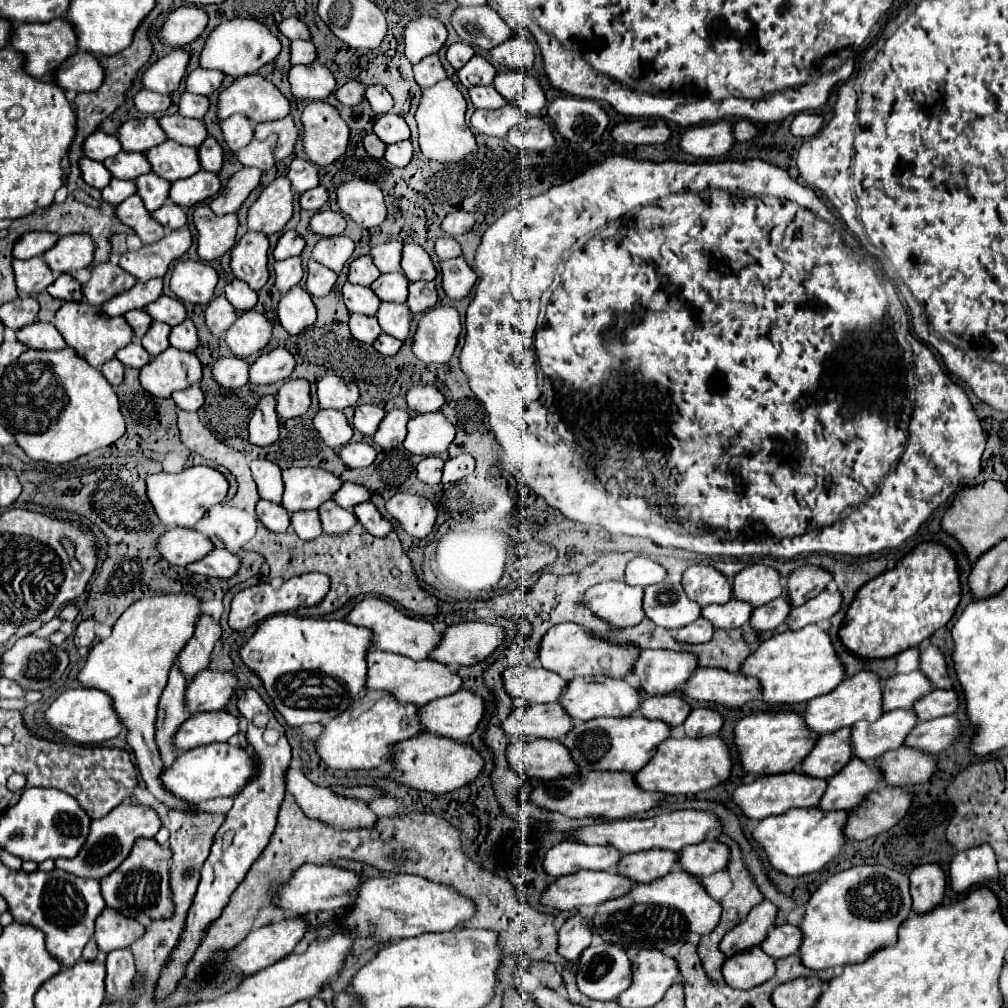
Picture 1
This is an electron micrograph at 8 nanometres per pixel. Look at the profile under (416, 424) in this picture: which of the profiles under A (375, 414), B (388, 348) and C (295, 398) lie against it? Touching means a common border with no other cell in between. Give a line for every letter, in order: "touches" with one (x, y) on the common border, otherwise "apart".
A: apart
B: apart
C: apart

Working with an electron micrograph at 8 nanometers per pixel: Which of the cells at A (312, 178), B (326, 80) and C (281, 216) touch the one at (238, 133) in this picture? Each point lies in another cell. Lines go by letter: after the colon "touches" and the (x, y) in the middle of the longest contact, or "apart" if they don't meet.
A: apart
B: apart
C: apart

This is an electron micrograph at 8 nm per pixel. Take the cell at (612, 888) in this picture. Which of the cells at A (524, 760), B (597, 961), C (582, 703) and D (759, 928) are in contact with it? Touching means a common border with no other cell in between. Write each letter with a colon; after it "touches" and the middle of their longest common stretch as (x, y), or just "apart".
A: apart
B: apart
C: apart
D: apart

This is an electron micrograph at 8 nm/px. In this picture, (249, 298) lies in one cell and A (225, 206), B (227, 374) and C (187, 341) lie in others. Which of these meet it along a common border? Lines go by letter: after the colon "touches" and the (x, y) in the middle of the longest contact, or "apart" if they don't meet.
A: apart
B: apart
C: apart

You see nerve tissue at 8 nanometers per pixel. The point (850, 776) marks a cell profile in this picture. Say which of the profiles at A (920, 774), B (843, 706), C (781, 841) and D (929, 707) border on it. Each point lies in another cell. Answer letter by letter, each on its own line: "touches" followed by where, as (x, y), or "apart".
A: touches (879, 771)
B: apart
C: touches (831, 810)
D: apart

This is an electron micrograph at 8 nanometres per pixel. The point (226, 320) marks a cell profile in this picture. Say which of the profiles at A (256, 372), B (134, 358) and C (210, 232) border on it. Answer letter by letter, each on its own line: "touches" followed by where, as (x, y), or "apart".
A: apart
B: apart
C: apart

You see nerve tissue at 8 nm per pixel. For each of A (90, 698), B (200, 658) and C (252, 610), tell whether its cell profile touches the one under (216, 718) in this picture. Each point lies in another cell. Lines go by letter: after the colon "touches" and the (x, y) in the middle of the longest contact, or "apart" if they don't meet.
A: apart
B: apart
C: apart

